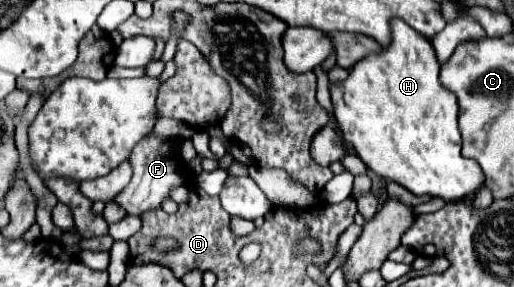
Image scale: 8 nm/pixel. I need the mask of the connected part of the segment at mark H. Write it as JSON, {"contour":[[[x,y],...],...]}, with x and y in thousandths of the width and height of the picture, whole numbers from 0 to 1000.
{"contour":[[[767,63],[759,77],[763,146],[739,181],[728,181],[693,216],[673,279],[642,286],[642,341],[650,411],[665,453],[665,481],[689,509],[693,544],[735,613],[774,634],[802,676],[856,683],[864,697],[899,697],[922,683],[938,648],[938,585],[895,537],[895,453],[891,453],[891,348],[856,293],[856,216],[848,174],[833,132],[817,125],[786,70]]]}

